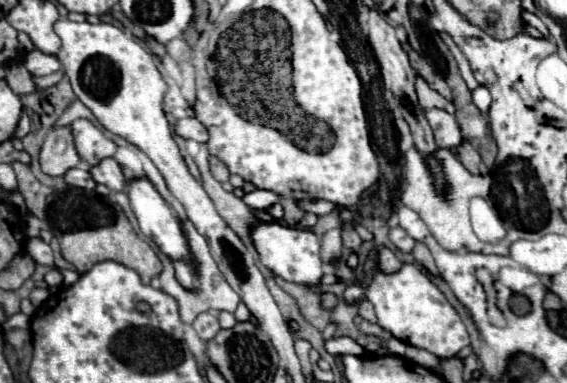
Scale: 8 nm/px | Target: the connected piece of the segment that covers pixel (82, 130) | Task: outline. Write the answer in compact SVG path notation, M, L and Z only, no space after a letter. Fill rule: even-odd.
M75 120L69 124L69 130L73 134L81 162L85 160L89 168L99 164L99 160L103 158L111 158L117 150L117 146L109 138L105 138L89 120Z

